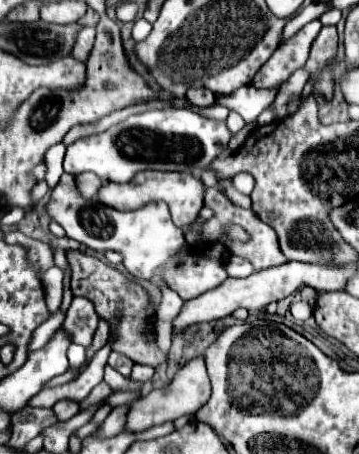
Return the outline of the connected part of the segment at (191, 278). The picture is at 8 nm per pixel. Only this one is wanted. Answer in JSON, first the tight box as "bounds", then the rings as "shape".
{"bounds":[46,173,226,301],"shape":[[[64,173],[60,183],[52,191],[46,205],[46,213],[52,221],[64,227],[66,235],[94,251],[118,251],[124,257],[124,267],[136,279],[152,279],[156,271],[162,273],[166,285],[176,291],[184,301],[194,299],[226,281],[226,265],[220,259],[208,259],[184,249],[184,233],[174,227],[166,203],[150,203],[134,211],[118,211],[100,203],[98,199],[86,199],[78,187],[76,177]]]}

